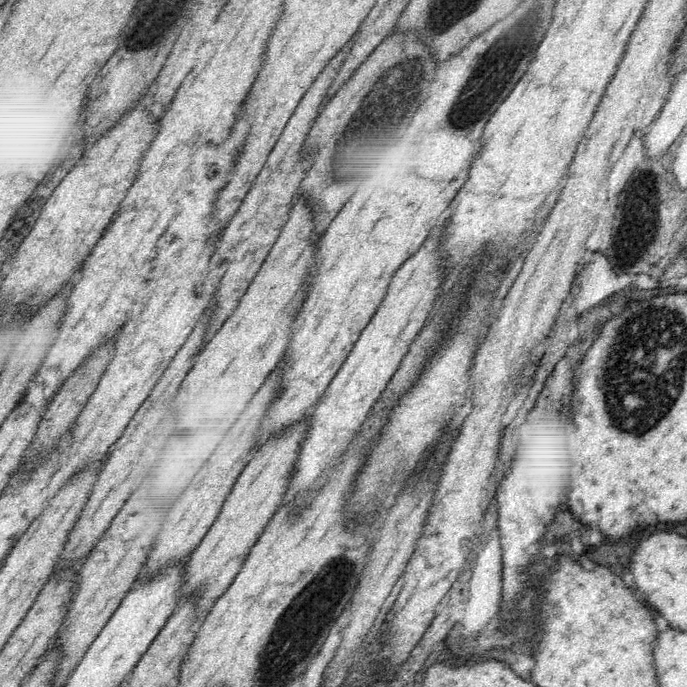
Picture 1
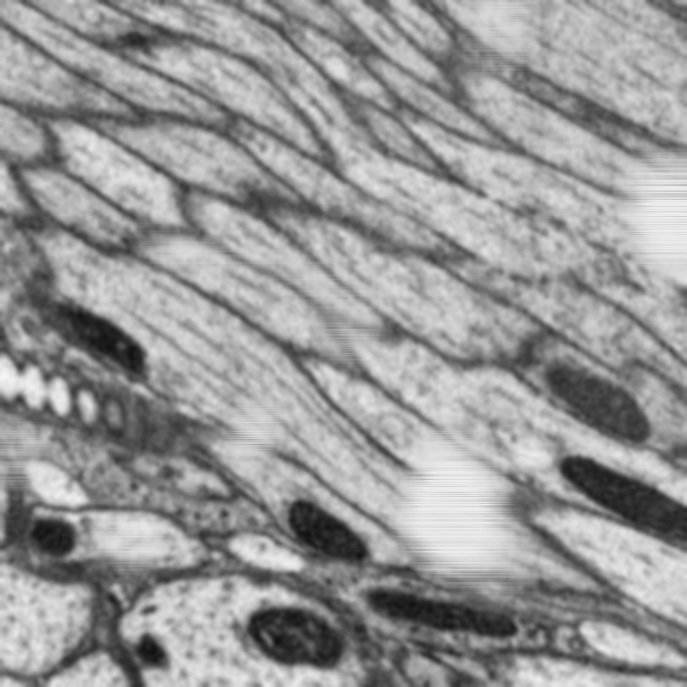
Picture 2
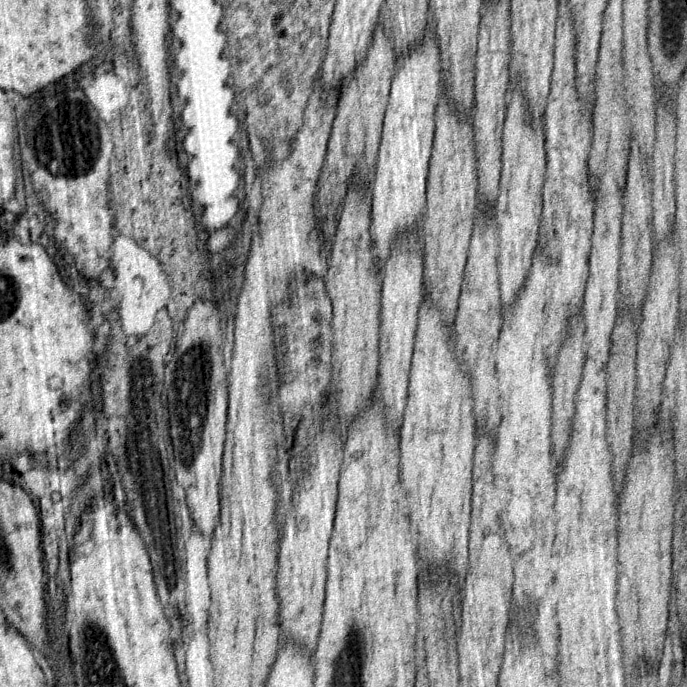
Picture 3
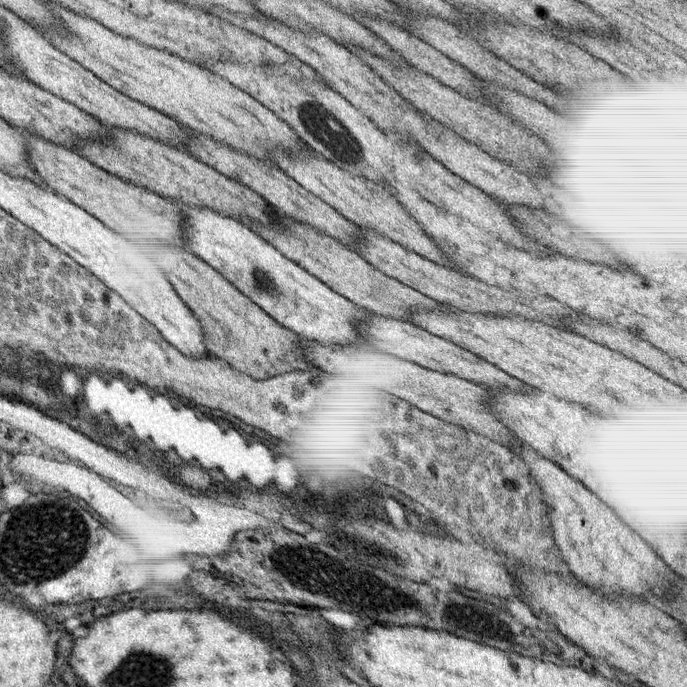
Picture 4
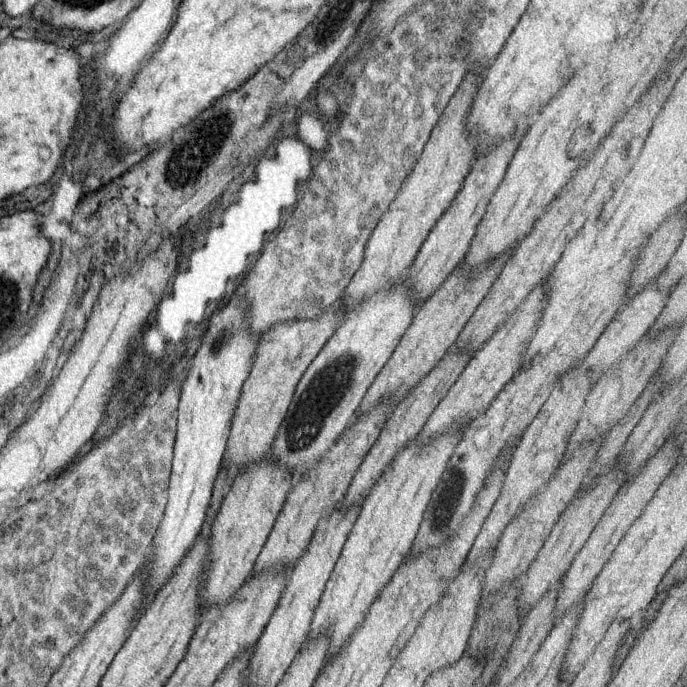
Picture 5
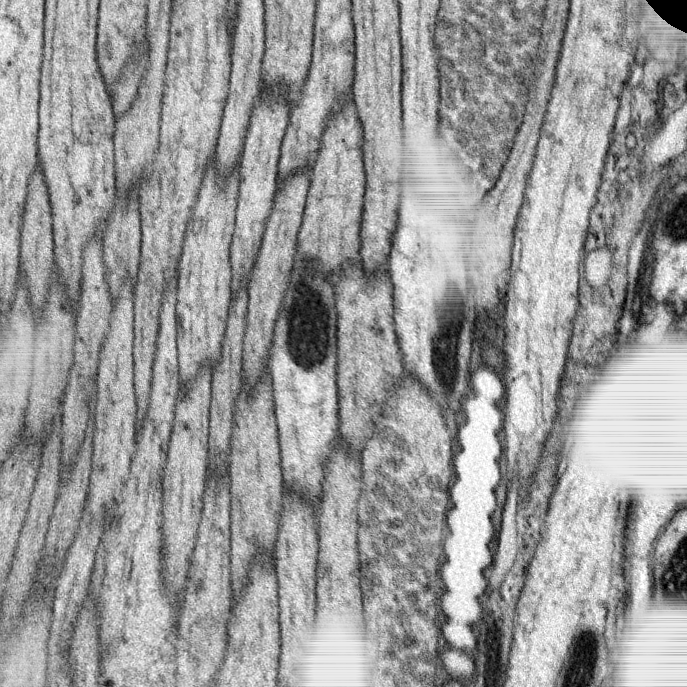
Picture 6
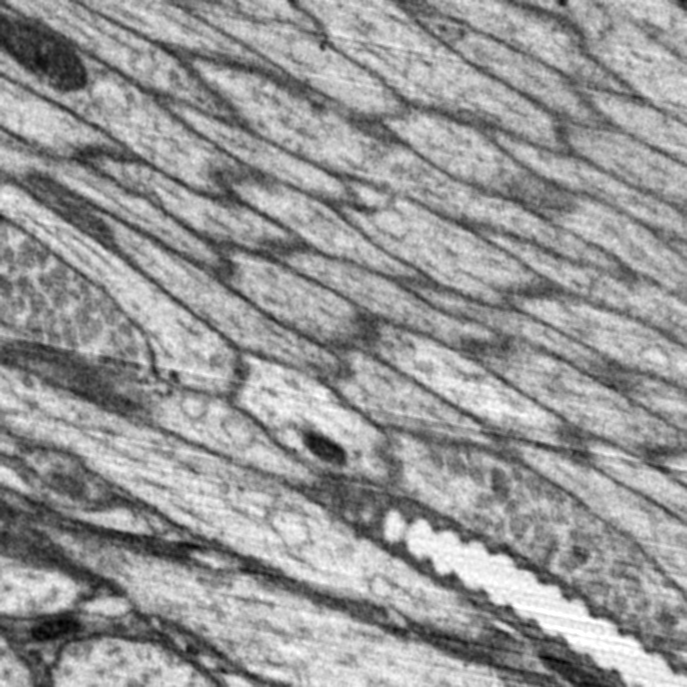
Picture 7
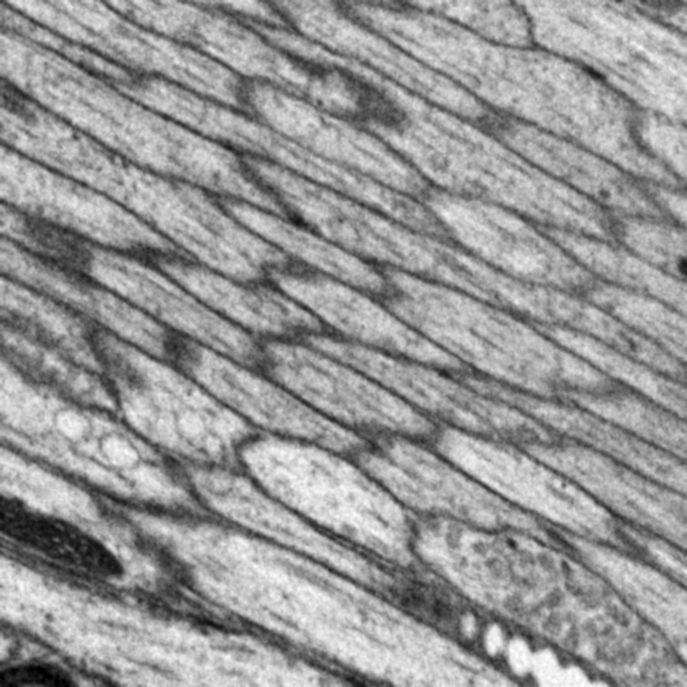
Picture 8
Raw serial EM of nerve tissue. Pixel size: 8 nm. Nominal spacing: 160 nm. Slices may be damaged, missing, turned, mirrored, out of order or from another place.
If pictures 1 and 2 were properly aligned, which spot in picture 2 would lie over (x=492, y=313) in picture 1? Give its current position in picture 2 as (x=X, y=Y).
(x=371, y=497)

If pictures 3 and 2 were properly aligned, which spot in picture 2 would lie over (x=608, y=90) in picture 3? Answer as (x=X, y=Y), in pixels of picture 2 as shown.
(x=267, y=20)

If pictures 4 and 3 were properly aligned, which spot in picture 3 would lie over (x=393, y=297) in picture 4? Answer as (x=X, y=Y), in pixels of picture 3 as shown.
(x=438, y=353)

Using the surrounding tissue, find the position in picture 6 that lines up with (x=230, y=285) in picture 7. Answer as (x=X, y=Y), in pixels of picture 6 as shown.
(x=352, y=218)

